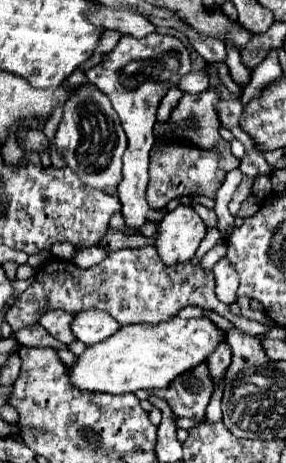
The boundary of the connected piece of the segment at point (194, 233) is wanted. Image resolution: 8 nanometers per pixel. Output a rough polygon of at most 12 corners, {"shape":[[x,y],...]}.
{"shape":[[190,205],[168,211],[156,249],[166,265],[194,257],[206,225]]}

